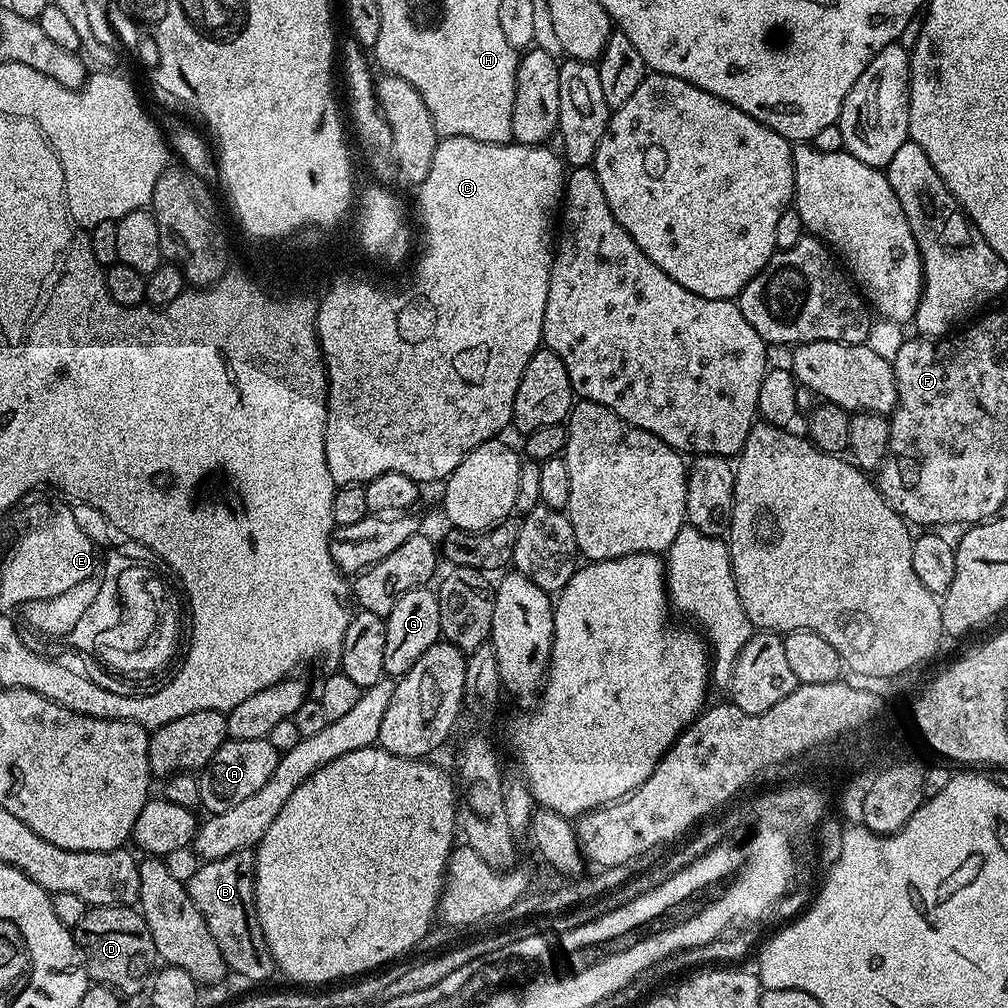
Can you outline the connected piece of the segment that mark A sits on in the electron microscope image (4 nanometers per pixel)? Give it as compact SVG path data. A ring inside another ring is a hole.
M267 738L262 740L225 740L224 745L210 758L210 762L199 773L200 803L205 813L221 812L238 806L250 794L256 793L261 786L266 786L274 766L278 766L281 753L270 746Z

